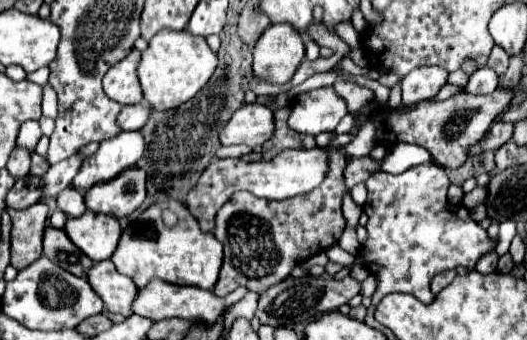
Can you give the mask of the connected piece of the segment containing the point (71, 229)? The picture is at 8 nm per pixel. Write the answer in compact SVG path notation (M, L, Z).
M85 211L81 217L71 217L65 225L69 239L95 263L105 261L113 255L121 231L123 229L117 217L93 211Z

